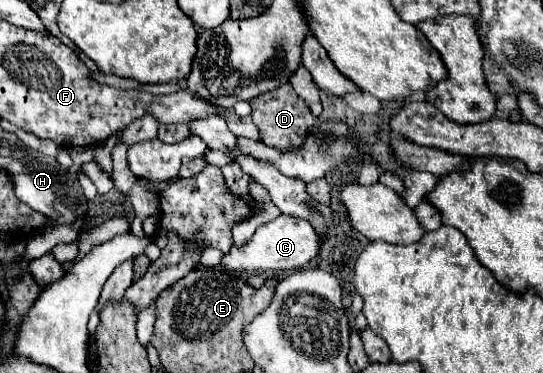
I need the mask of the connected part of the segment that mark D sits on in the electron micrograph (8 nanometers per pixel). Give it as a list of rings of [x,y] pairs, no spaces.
[[[285,83],[265,95],[259,95],[257,99],[251,101],[251,107],[253,107],[251,117],[257,129],[261,131],[263,143],[269,147],[277,147],[279,151],[291,151],[301,147],[301,143],[305,143],[305,135],[309,133],[309,129],[313,129],[315,117],[311,115],[309,105],[293,91],[291,83]]]

